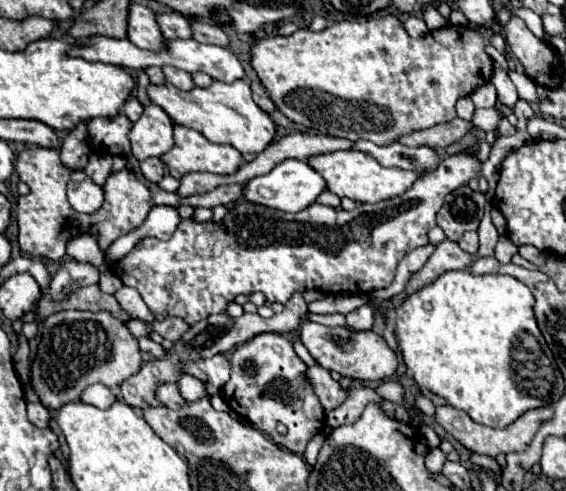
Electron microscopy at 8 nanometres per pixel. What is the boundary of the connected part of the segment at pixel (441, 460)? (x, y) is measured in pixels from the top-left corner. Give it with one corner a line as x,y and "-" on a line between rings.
429,448
428,455
425,459
425,465
430,472
441,475
441,469
446,460
446,454
440,451
439,448

